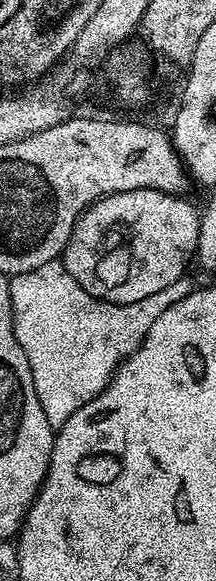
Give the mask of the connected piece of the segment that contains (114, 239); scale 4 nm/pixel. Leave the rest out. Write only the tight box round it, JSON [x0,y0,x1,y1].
[60,189,200,305]

